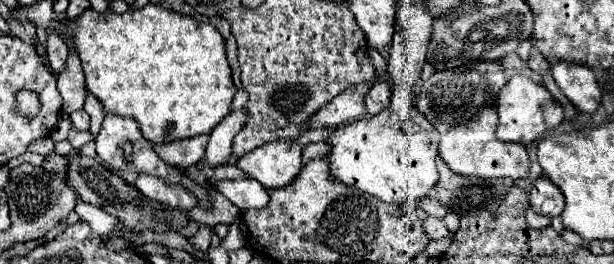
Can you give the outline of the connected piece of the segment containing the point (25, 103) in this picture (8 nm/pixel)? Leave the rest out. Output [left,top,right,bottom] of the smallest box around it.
[17,92,39,116]

